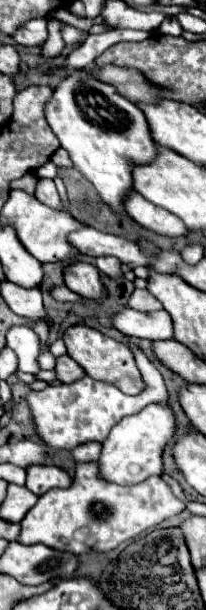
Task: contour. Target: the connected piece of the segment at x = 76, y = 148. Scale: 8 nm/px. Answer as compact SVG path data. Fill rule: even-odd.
M69 68L45 104L45 118L61 146L69 152L75 168L93 182L99 196L117 214L125 214L123 196L133 190L131 168L135 164L147 164L157 154L157 144L149 136L143 112L113 86L91 76L89 70Z

